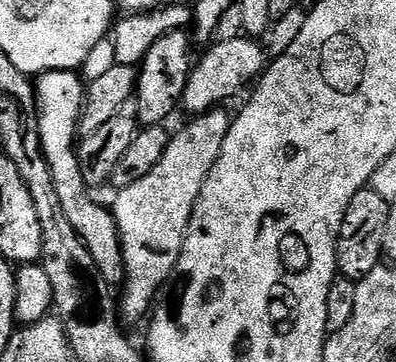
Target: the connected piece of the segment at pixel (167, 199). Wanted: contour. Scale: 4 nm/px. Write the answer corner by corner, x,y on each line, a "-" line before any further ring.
216,107
210,113
188,120
191,122
172,136
157,167
153,167
149,175
137,179
133,187
125,187
114,194
115,225
119,229
119,245
123,248
121,317
124,322
139,321
142,317
144,320
165,283
174,278
193,207
201,195
201,187
205,187
205,179
209,179
209,171
213,171
213,163
217,163
221,155
225,135
231,126
232,118
226,117
223,111

